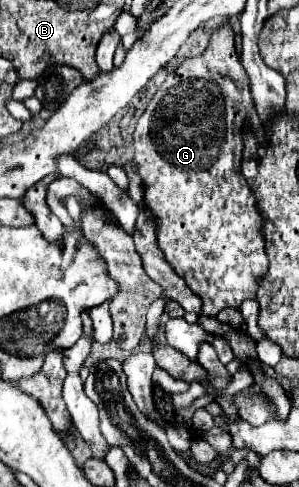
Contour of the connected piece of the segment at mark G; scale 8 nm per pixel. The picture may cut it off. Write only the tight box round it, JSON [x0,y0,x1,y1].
[133,24,267,316]

